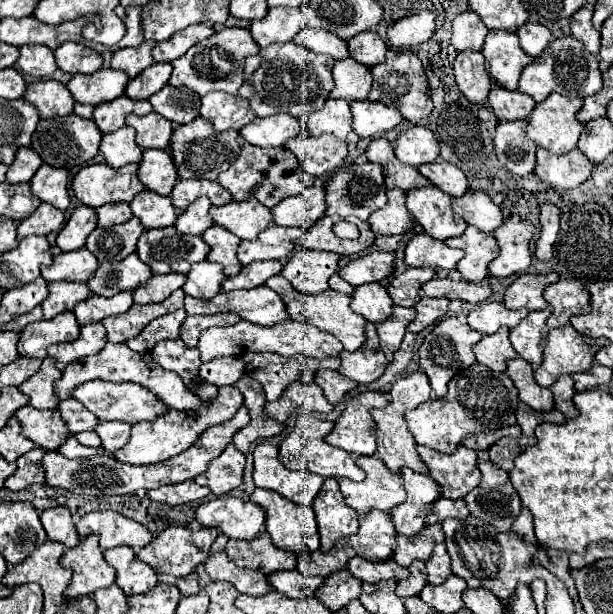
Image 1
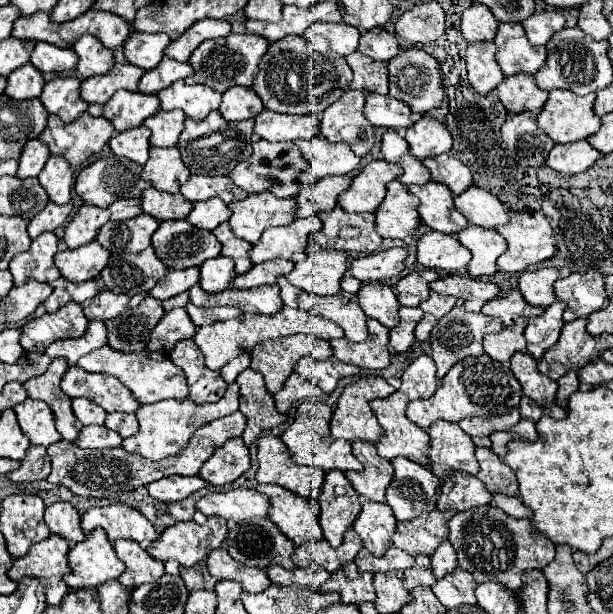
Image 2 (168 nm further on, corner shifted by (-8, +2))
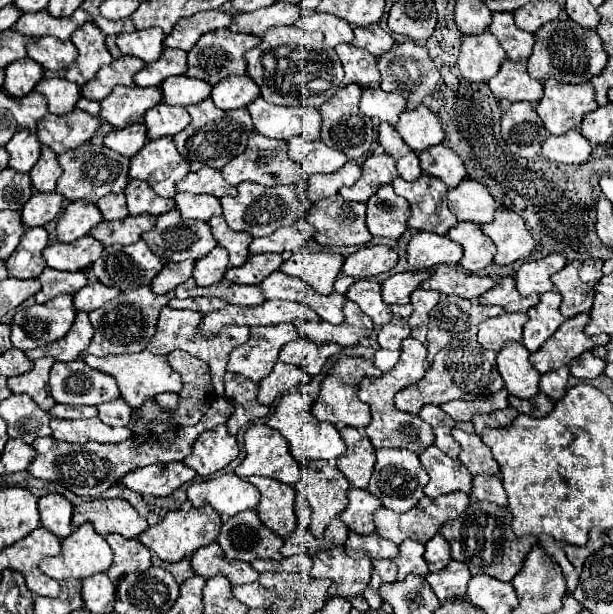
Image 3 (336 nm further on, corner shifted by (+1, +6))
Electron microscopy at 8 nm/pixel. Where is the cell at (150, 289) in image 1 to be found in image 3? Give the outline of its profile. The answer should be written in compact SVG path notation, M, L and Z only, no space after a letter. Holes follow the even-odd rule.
M186 260L186 262L180 262L180 264L170 262L152 280L150 288L152 288L154 294L166 294L166 292L174 290L178 284L186 282L192 276L192 270L194 270L194 262L192 260Z

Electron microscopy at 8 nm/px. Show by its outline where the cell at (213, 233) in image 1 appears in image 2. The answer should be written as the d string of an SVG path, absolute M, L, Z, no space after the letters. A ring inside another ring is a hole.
M227 222L219 224L219 226L213 230L213 236L223 244L221 254L235 260L235 272L237 272L237 274L243 274L243 272L247 272L247 270L253 266L251 260L249 260L251 244L245 242L245 240L241 240L241 238L237 238L237 236L231 232L231 228L229 228Z

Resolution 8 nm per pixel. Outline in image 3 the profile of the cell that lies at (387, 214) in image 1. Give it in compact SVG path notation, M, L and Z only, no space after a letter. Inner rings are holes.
M386 184L366 202L366 206L366 226L370 234L398 240L410 218L408 202L394 194L394 188Z

